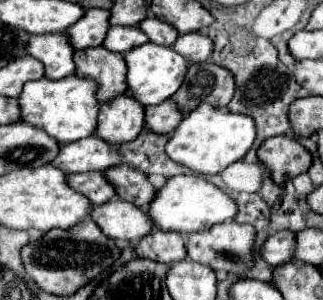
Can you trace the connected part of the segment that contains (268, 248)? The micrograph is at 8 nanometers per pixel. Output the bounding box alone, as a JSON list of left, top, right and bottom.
[260,230,296,266]

